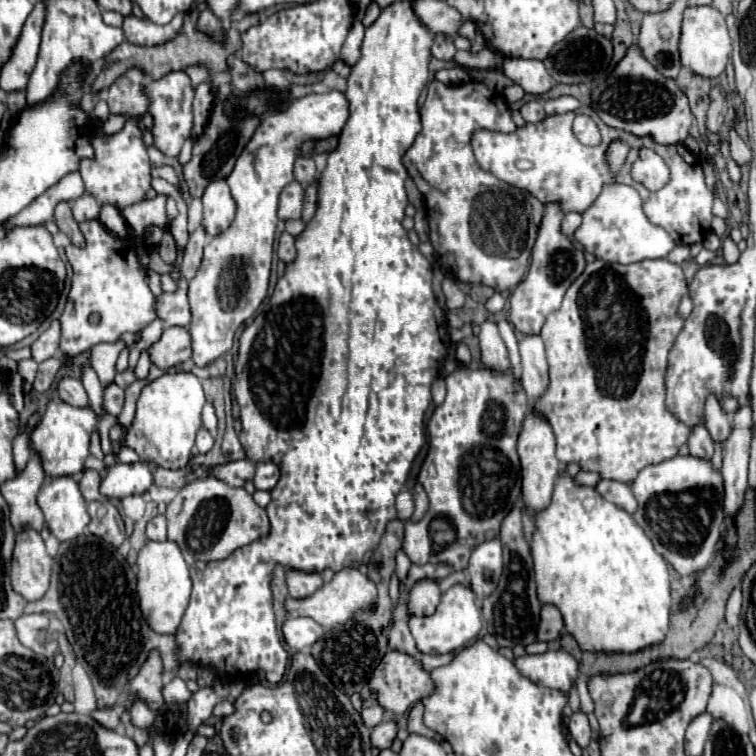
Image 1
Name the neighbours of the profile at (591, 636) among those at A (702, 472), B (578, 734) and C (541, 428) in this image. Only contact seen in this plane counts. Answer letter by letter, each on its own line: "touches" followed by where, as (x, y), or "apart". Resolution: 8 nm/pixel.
A: touches (652, 543)
B: apart
C: touches (551, 494)

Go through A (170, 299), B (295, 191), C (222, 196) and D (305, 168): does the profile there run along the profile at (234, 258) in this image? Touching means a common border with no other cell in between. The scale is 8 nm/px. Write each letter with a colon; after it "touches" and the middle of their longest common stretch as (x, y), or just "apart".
A: touches (189, 305)
B: touches (278, 198)
C: touches (235, 212)
D: touches (293, 164)

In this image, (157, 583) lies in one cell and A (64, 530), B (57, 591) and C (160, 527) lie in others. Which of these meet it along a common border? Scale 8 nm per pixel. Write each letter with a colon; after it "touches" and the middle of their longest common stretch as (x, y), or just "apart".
A: apart
B: touches (142, 613)
C: touches (157, 540)

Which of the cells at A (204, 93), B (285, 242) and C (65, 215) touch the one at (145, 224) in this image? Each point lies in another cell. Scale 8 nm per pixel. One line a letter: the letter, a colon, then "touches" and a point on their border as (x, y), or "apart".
A: apart
B: apart
C: touches (81, 233)

